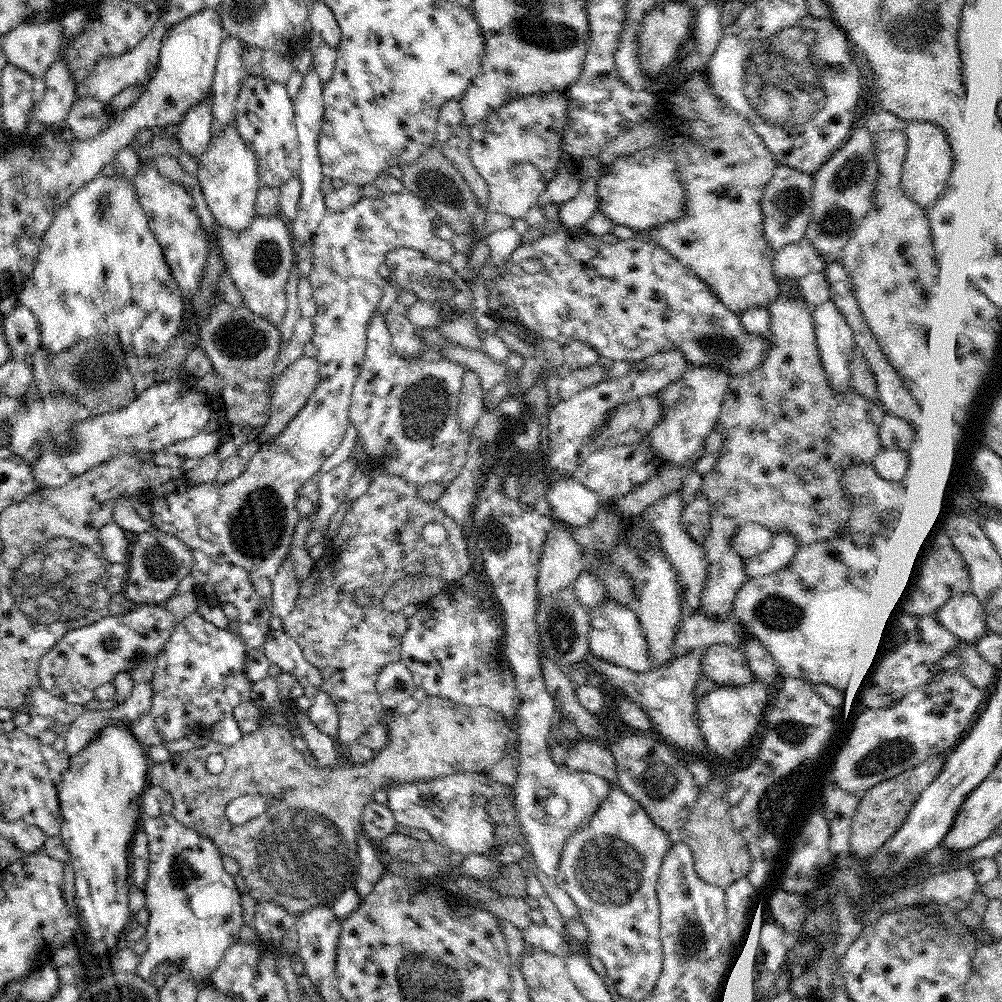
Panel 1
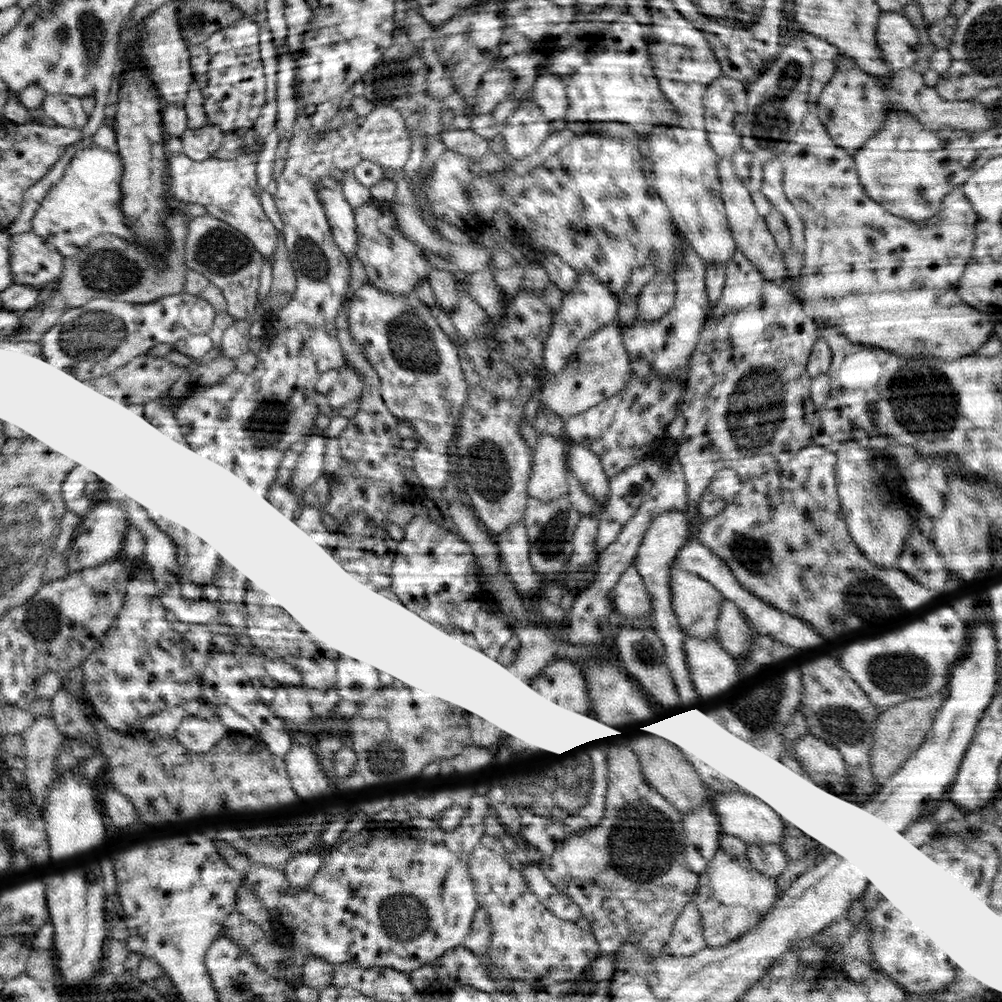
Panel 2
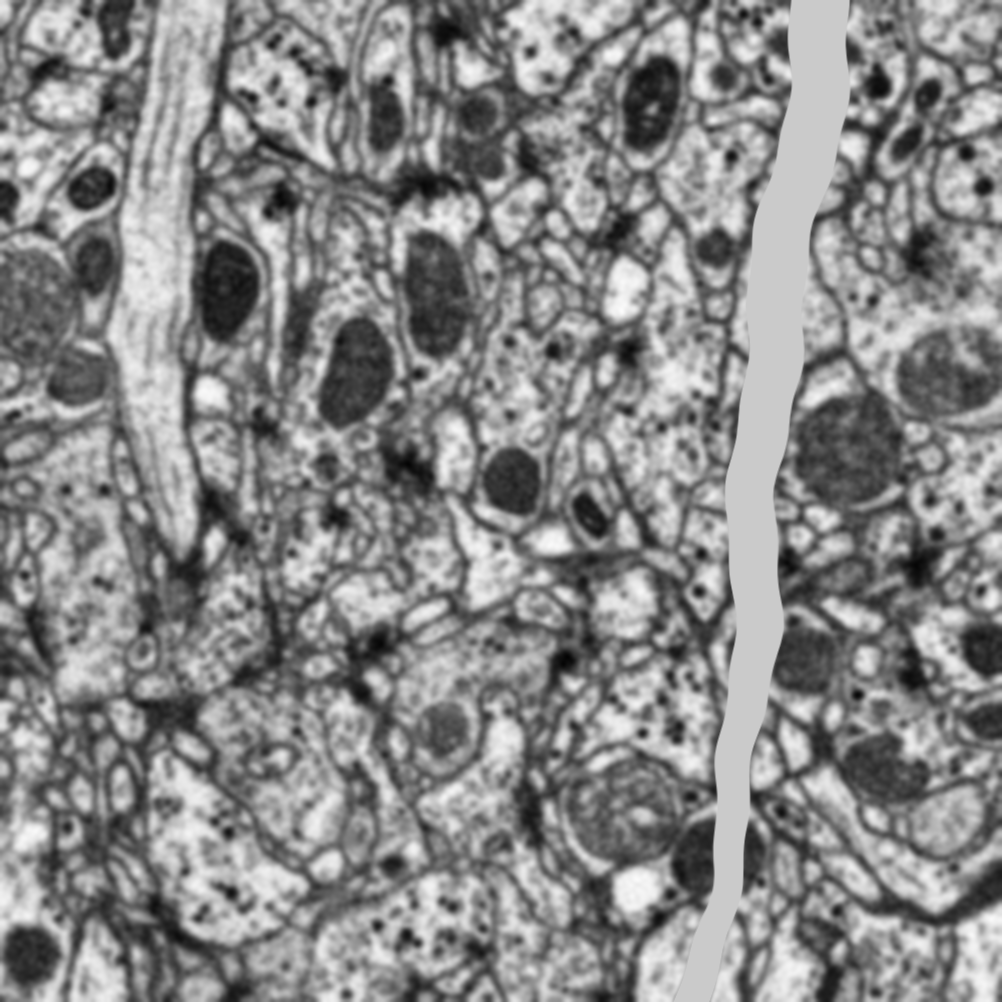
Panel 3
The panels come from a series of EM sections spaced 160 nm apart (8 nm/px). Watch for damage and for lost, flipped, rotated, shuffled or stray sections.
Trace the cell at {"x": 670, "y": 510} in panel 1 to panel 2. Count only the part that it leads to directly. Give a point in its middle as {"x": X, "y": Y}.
{"x": 670, "y": 532}

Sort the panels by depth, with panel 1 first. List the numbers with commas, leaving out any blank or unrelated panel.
1, 2, 3

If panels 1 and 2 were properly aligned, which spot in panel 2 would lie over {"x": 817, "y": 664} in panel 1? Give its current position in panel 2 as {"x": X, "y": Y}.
{"x": 778, "y": 596}

